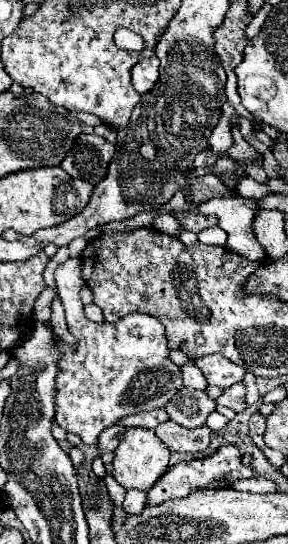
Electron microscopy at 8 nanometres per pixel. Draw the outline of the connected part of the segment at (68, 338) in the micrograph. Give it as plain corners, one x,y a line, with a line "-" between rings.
58,294
55,296
52,303
50,323
53,325
57,335
59,335
59,338
66,342
68,346
74,350
76,348
76,339
68,332
63,304

